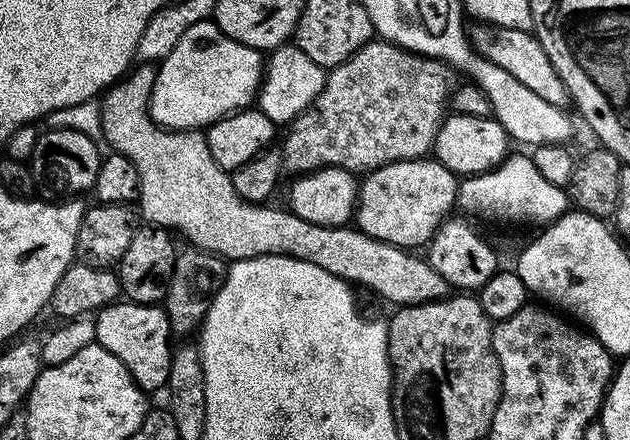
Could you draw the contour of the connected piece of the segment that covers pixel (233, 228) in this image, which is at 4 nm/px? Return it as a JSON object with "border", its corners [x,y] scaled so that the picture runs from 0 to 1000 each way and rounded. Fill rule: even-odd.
{"border":[[[240,141],[219,150],[162,211],[157,248],[163,318],[171,339],[189,345],[217,377],[217,464],[235,511],[263,518],[286,539],[290,534],[295,552],[310,555],[362,595],[400,591],[410,582],[457,582],[497,595],[497,605],[522,614],[522,623],[559,650],[571,645],[586,655],[625,695],[673,691],[711,670],[713,648],[706,632],[657,570],[605,550],[563,514],[503,514],[484,505],[484,495],[471,495],[471,486],[454,470],[427,473],[383,450],[370,427],[367,393],[338,368],[321,298],[267,295],[240,270],[240,207],[249,155]]]}

